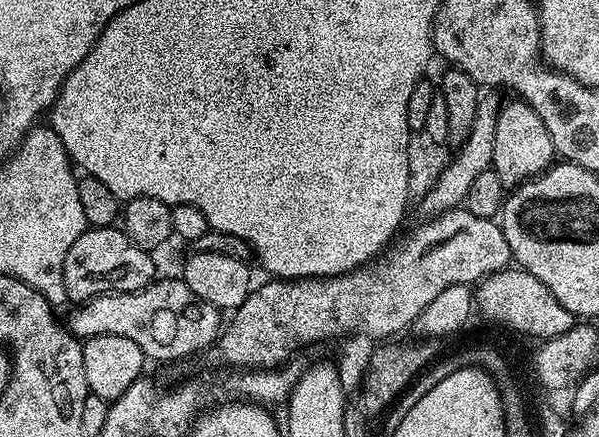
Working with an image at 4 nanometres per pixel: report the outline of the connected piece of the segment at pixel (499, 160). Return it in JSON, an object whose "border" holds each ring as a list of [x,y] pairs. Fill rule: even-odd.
{"border":[[[522,100],[514,101],[504,101],[500,105],[499,115],[497,116],[497,128],[493,132],[491,169],[497,172],[497,176],[501,176],[501,184],[504,188],[514,188],[520,186],[522,182],[535,178],[542,170],[550,168],[557,158],[555,149],[553,148],[553,139],[549,137],[549,131],[545,129],[541,116],[537,116],[537,112],[533,112],[533,108],[528,102]]]}

